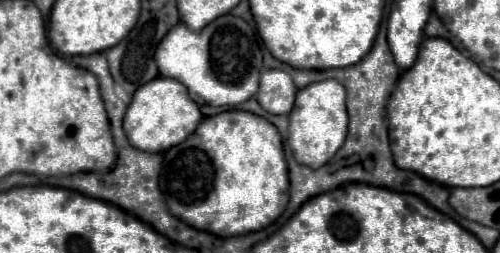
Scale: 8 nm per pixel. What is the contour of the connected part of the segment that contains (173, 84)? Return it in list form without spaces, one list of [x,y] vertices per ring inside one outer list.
[[[155,77],[155,81],[141,85],[133,93],[123,119],[123,129],[133,147],[149,153],[161,153],[171,145],[179,145],[179,141],[185,141],[197,129],[201,119],[203,115],[195,101],[191,101],[183,83],[167,77]]]

